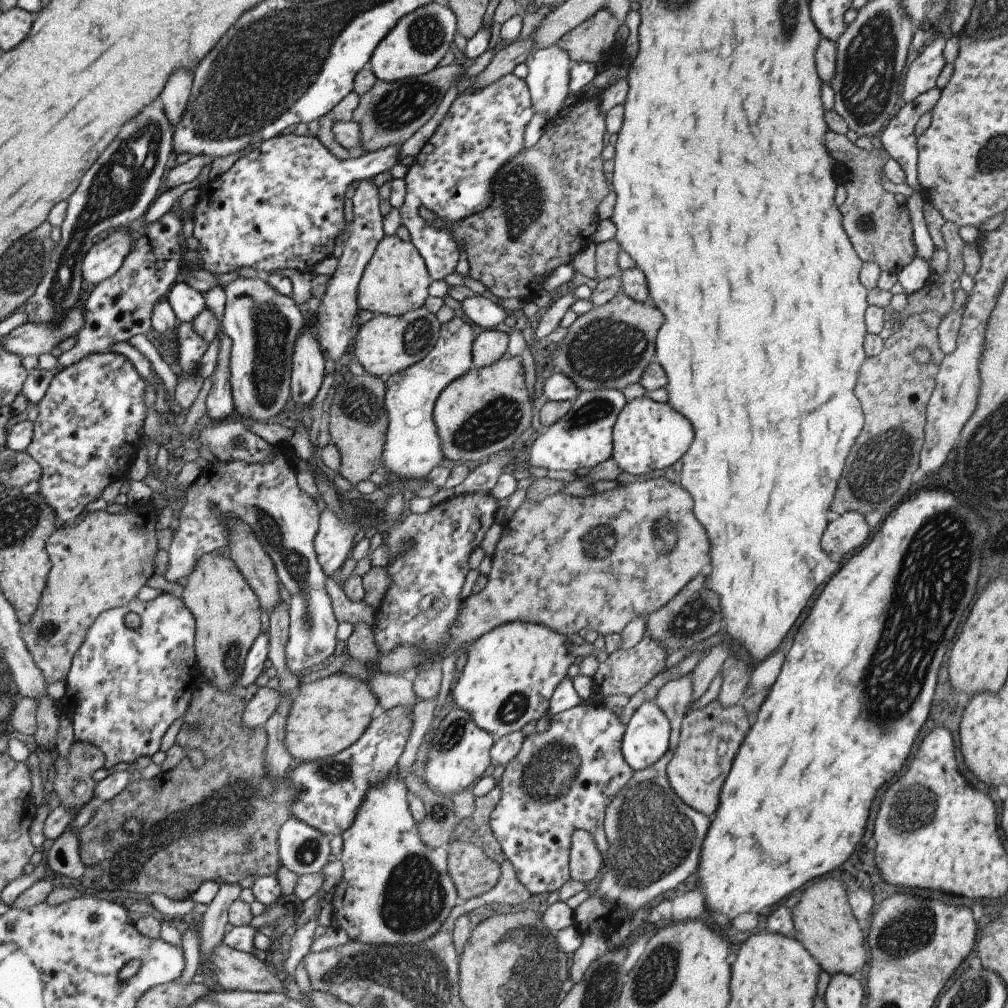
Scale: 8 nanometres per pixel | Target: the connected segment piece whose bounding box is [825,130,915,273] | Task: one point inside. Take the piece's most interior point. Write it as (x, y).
(879, 229)

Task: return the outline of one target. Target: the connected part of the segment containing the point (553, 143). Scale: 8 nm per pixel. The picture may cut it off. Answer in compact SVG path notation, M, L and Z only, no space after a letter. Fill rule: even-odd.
M594 98L591 101L579 100L575 104L563 107L559 114L555 115L547 124L543 127L543 132L537 142L530 148L521 149L512 159L507 163L502 164L501 168L495 173L492 182L492 204L488 209L481 211L475 215L471 215L463 219L460 222L446 223L442 222L442 230L449 231L450 236L455 242L455 246L460 247L467 256L469 265L469 276L477 282L481 282L485 285L485 288L489 290L489 296L491 298L497 297L498 299L505 298L518 298L522 301L530 300L530 302L538 296L543 290L540 287L540 278L549 271L552 271L559 265L567 265L571 262L573 256L577 254L582 248L585 248L588 244L591 244L593 237L592 234L596 229L596 224L599 217L596 214L596 208L599 201L611 190L608 176L603 173L601 164L601 150L606 143L606 124L604 123L604 114L600 113L598 109L599 98Z

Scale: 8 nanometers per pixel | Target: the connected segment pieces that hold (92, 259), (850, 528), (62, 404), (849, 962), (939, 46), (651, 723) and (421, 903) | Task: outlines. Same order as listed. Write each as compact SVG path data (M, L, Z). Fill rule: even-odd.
M137 225L117 229L99 242L95 241L84 254L80 273L84 289L89 289L117 272L131 244L130 232Z
M847 511L841 514L837 520L829 522L823 536L821 536L821 548L827 554L849 554L857 548L861 548L869 538L869 528L865 526L863 515L855 511Z
M109 351L86 354L72 365L62 368L61 371L52 377L43 398L37 403L37 416L32 422L32 437L25 449L28 452L28 455L37 462L41 469L41 474L36 480L37 486L39 486L37 494L43 499L43 502L47 504L50 510L54 512L58 525L65 526L70 523L75 523L85 513L85 505L89 504L89 502L93 502L96 498L99 498L99 494L103 492L105 486L117 479L123 480L127 477L128 466L138 455L139 449L142 446L141 442L143 436L141 430L145 420L143 392L145 392L145 381L139 377L139 374L135 371L131 362L125 356L114 354Z
M821 878L803 890L797 904L791 908L793 918L793 938L799 940L805 950L813 956L822 970L830 976L835 973L850 975L862 968L868 958L863 946L863 935L853 918L845 888L839 880Z
M939 29L937 34L937 38L930 37L925 42L922 51L917 53L915 60L907 68L902 82L901 100L909 102L922 92L936 86L937 77L946 63L942 55L945 38L942 37Z
M654 700L642 703L624 730L620 751L627 766L640 771L657 762L667 748L669 721Z
M394 768L387 777L384 777L373 788L368 790L364 802L357 809L356 818L351 823L351 826L340 834L342 836L342 849L339 858L342 862L342 875L341 880L331 890L332 899L330 904L333 907L332 924L337 929L342 928L345 930L350 941L357 941L361 944L416 945L418 942L431 936L443 924L451 909L457 906L458 903L456 888L446 869L447 848L446 846L430 847L421 842L421 839L418 837L416 822L408 809L408 795L402 781L403 778L396 776L396 772L396 768Z

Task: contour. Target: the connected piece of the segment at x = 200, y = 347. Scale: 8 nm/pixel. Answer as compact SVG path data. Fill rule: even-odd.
M182 322L174 330L174 338L178 348L178 365L181 368L179 379L197 374L197 362L207 350L208 342L202 339L193 328L192 322Z

